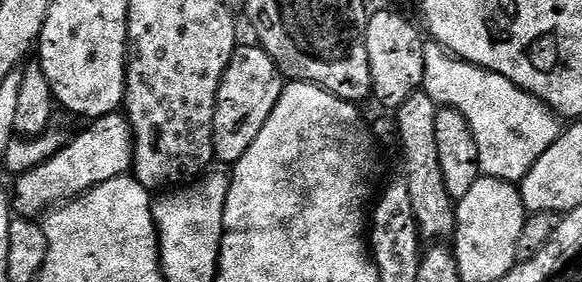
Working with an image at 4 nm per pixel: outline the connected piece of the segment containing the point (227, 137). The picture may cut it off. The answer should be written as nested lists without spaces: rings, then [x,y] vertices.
[[[260,45],[252,46],[238,46],[221,78],[213,126],[213,154],[218,164],[236,165],[243,153],[251,149],[255,137],[259,137],[259,129],[267,125],[267,117],[271,117],[286,85],[272,57]]]

